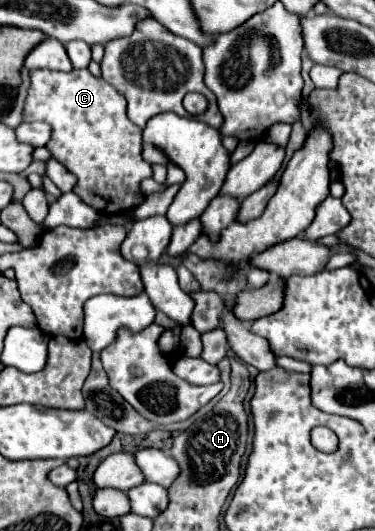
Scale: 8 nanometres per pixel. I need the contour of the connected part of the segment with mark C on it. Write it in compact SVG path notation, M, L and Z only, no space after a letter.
M88 69L64 71L30 71L30 87L22 121L44 121L52 127L46 149L56 161L60 161L72 175L76 175L76 187L72 189L84 203L90 203L100 213L118 215L136 209L148 199L148 193L140 189L140 183L152 177L150 163L142 157L142 129L136 127L126 115L124 97L104 79L94 77Z

